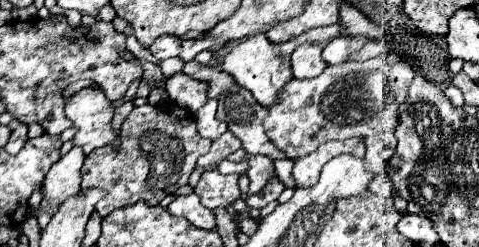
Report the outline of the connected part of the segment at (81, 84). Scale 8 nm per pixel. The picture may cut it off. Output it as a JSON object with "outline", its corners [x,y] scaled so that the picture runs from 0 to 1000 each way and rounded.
{"outline":[[[184,320],[165,324],[161,332],[154,332],[146,340],[132,372],[129,389],[140,401],[146,389],[150,389],[157,372],[169,364],[171,356],[190,352],[194,360],[205,360],[205,344],[186,328]]]}

